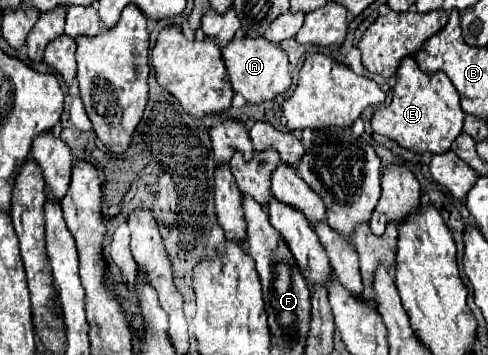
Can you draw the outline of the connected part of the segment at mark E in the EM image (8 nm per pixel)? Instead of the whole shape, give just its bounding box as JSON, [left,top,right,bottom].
[371,56,463,154]

